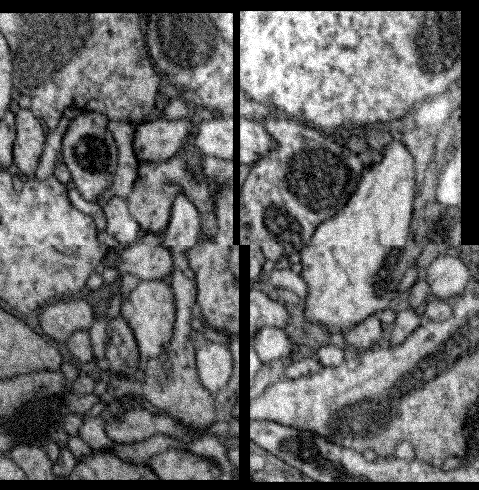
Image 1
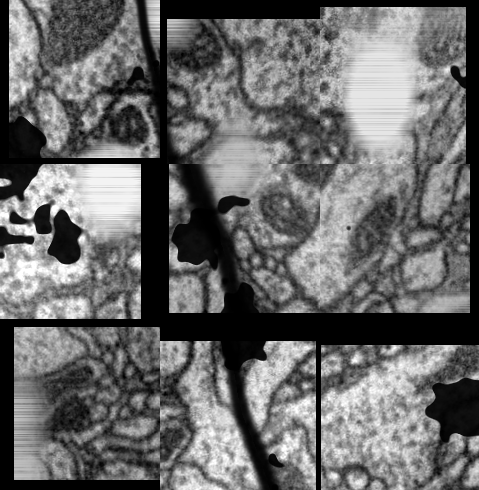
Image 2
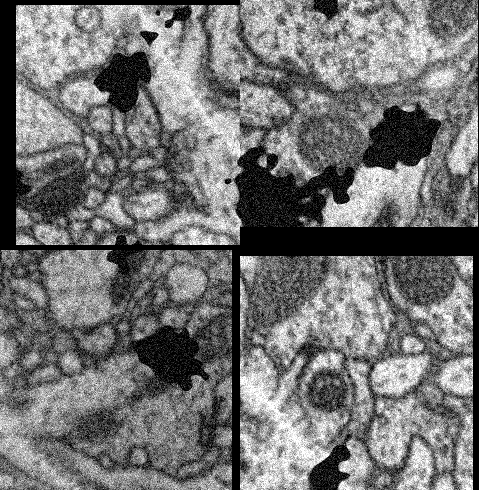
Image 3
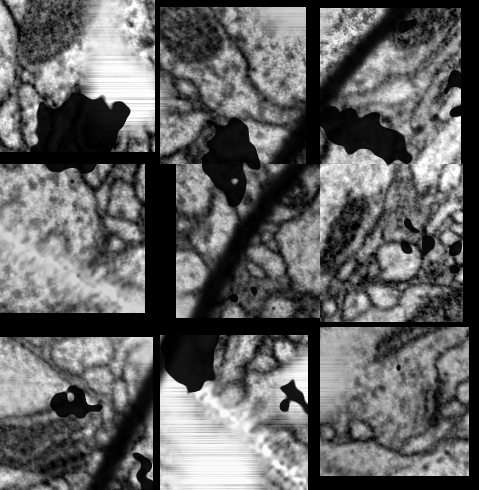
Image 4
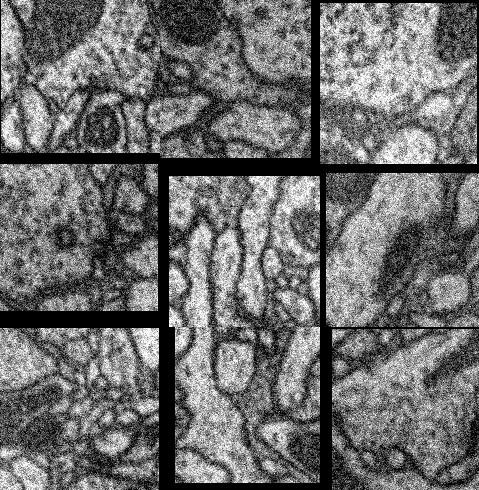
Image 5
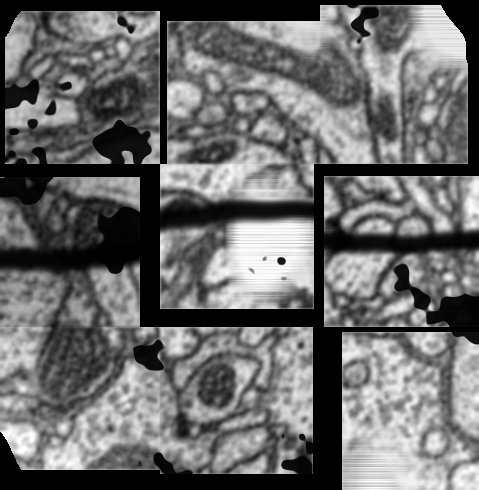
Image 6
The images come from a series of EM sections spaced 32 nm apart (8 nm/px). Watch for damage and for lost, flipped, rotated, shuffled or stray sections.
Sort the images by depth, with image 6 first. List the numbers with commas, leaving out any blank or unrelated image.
6, 1, 3, 4, 5, 2

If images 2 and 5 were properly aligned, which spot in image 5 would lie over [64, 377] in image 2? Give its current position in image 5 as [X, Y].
[36, 392]

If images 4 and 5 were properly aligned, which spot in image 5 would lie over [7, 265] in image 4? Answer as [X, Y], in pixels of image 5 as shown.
[0, 251]

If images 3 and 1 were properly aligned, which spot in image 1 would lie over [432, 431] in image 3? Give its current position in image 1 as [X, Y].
[197, 194]

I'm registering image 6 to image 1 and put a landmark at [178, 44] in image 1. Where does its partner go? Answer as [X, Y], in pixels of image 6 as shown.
[85, 358]

